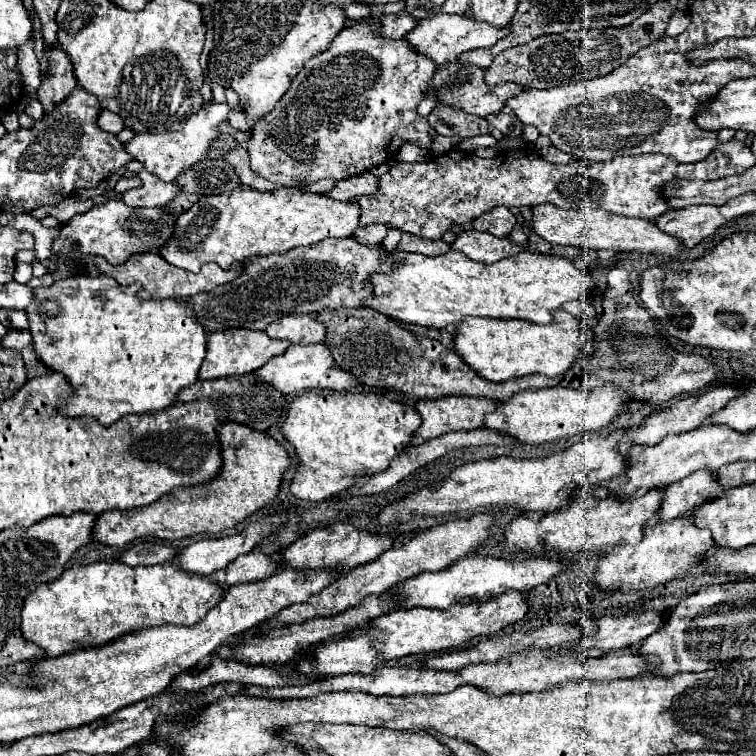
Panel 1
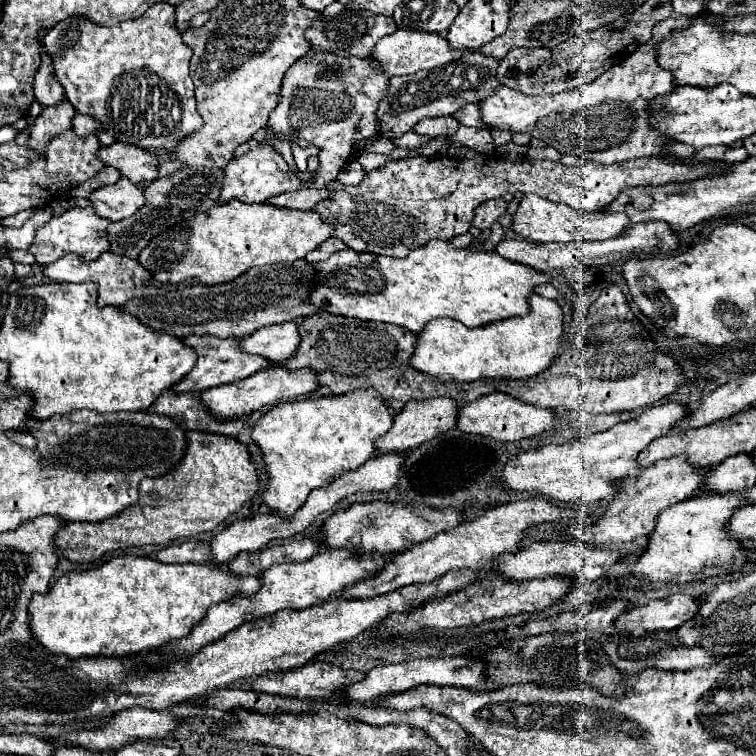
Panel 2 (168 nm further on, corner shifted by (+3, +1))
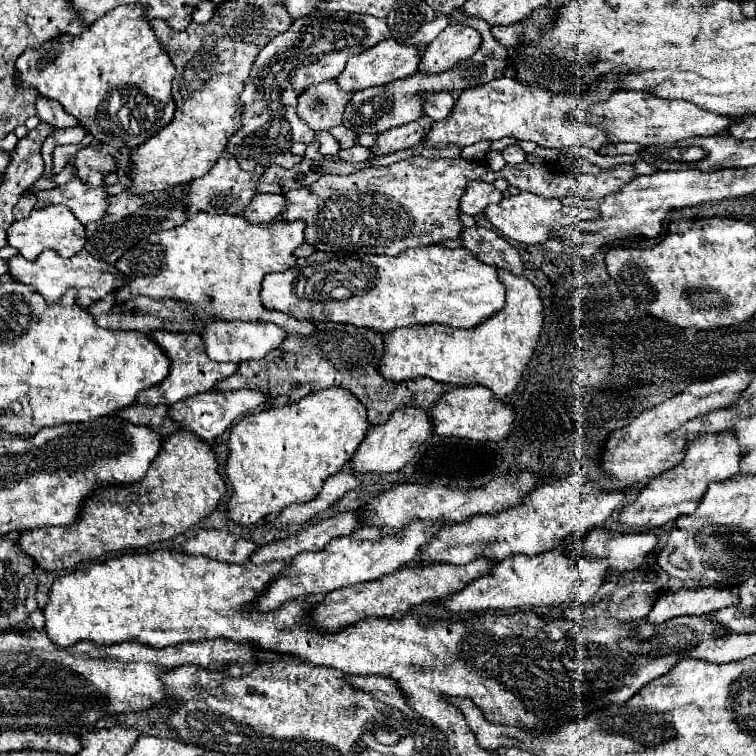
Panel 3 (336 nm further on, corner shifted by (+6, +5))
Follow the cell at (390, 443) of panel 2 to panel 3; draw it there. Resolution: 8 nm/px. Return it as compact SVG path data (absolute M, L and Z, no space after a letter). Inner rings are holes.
M404 408L394 410L384 424L372 426L364 438L364 442L354 452L350 466L358 474L380 474L380 472L396 472L416 454L418 446L432 436L432 418L426 410Z

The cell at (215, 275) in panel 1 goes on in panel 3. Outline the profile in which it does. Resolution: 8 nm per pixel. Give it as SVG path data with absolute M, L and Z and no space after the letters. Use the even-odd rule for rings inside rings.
M44 250L34 262L30 262L30 260L26 260L26 258L22 258L22 256L18 254L18 256L10 258L8 264L10 264L10 274L12 274L18 282L32 286L32 288L34 288L36 292L40 292L40 294L46 298L46 302L50 302L50 304L54 304L54 302L72 286L72 288L78 290L78 304L80 304L82 308L90 308L94 302L98 302L98 298L104 298L106 294L112 294L112 292L116 292L120 286L126 284L124 274L118 272L116 266L106 264L106 262L94 258L94 256L88 254L86 250L78 252L78 254L72 256L72 258L62 258L62 256L58 256L54 250Z

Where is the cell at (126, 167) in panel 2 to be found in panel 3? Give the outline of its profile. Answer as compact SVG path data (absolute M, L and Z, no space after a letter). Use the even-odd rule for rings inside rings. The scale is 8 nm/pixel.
M90 144L76 154L74 166L78 168L78 178L92 184L102 186L106 174L118 170L118 160L102 150L102 144Z

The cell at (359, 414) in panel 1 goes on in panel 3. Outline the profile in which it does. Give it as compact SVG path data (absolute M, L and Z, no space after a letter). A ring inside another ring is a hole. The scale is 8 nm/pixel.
M328 388L322 392L308 394L306 398L282 406L282 408L268 408L256 414L244 416L230 432L228 448L230 458L226 464L226 474L232 484L232 498L228 502L230 518L242 526L250 526L256 520L270 516L272 512L280 512L290 504L304 504L318 494L322 482L340 472L350 458L354 456L358 444L362 444L370 422L366 418L366 408L350 390L342 388Z

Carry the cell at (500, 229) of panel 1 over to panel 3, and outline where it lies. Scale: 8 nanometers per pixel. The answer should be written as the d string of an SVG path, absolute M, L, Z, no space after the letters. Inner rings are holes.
M470 182L470 186L466 188L466 194L460 200L460 212L470 214L470 216L480 216L484 214L486 206L492 202L498 202L502 198L502 194L486 182Z

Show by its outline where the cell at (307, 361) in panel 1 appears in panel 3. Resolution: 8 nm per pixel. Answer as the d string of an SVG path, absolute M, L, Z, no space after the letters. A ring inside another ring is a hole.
M208 390L206 394L194 394L190 398L184 398L170 406L170 418L174 418L184 428L190 428L196 432L204 442L214 442L216 436L220 436L228 426L232 426L236 420L240 420L244 414L258 410L266 404L268 394L262 394L262 390Z

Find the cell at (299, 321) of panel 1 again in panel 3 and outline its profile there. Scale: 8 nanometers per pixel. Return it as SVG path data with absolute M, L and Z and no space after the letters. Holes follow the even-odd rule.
M232 320L232 322L210 322L206 330L202 330L202 338L206 342L206 354L212 360L218 362L244 362L244 360L260 360L266 356L270 350L276 350L284 338L286 332L272 322L242 322L242 320Z

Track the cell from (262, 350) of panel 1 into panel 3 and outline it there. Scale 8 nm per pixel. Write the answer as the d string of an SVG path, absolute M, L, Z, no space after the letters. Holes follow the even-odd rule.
M156 330L150 334L154 342L162 346L162 350L170 358L170 374L158 384L152 386L150 390L144 390L138 394L138 404L174 404L182 398L194 396L196 392L206 392L212 390L222 378L228 378L230 374L236 374L238 364L236 362L214 362L206 358L206 346L202 342L202 336L198 332L164 332Z

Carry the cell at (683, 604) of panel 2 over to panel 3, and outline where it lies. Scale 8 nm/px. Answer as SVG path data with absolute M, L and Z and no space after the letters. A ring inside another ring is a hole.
M716 586L680 588L658 596L646 620L652 624L662 624L674 616L704 616L718 608L735 606L738 602L738 594L730 589Z

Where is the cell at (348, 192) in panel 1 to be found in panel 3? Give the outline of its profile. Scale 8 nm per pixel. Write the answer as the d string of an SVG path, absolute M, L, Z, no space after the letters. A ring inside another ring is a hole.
M258 194L244 210L244 216L252 222L272 222L284 208L286 208L284 194Z

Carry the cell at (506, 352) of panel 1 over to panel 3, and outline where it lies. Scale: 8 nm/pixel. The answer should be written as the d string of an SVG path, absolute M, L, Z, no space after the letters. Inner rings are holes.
M498 270L500 280L506 286L506 306L498 314L490 316L474 328L452 326L410 326L398 328L386 334L386 352L380 362L384 378L402 382L418 376L430 376L436 382L454 382L466 386L486 386L496 398L510 394L526 366L530 364L544 326L544 308L538 288L524 276L514 276L506 270Z

